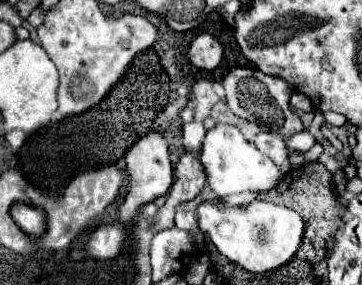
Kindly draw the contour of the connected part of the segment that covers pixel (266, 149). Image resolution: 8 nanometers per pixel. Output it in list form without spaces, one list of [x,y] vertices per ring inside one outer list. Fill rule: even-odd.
[[[261,132],[255,136],[255,146],[265,154],[269,156],[281,172],[287,172],[291,170],[291,162],[289,162],[289,150],[283,142],[281,136],[275,136],[275,134],[269,134],[269,132]]]

